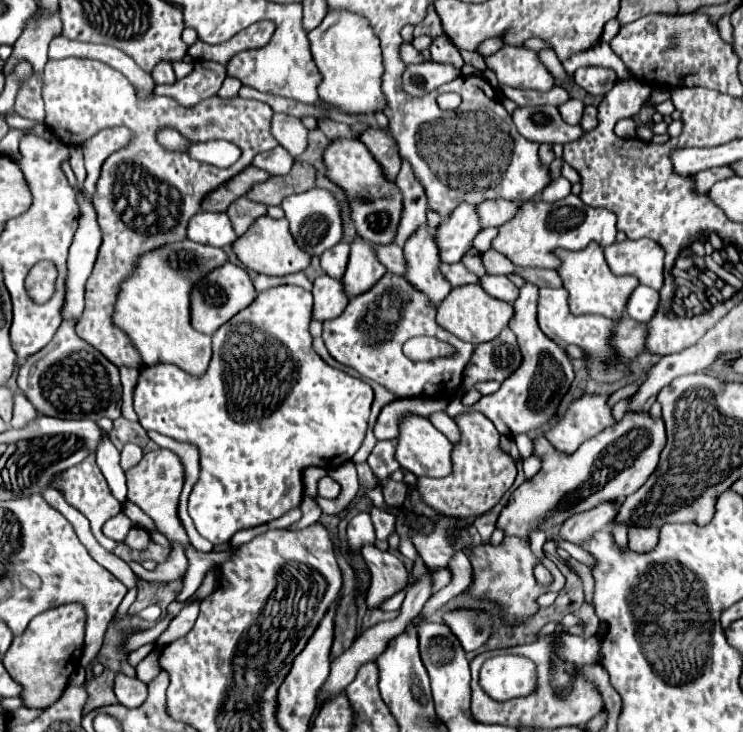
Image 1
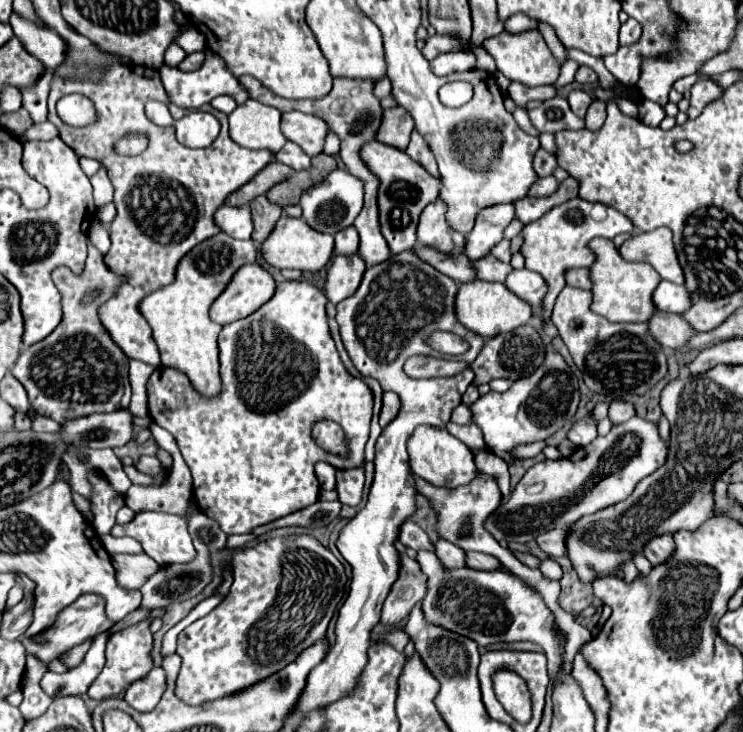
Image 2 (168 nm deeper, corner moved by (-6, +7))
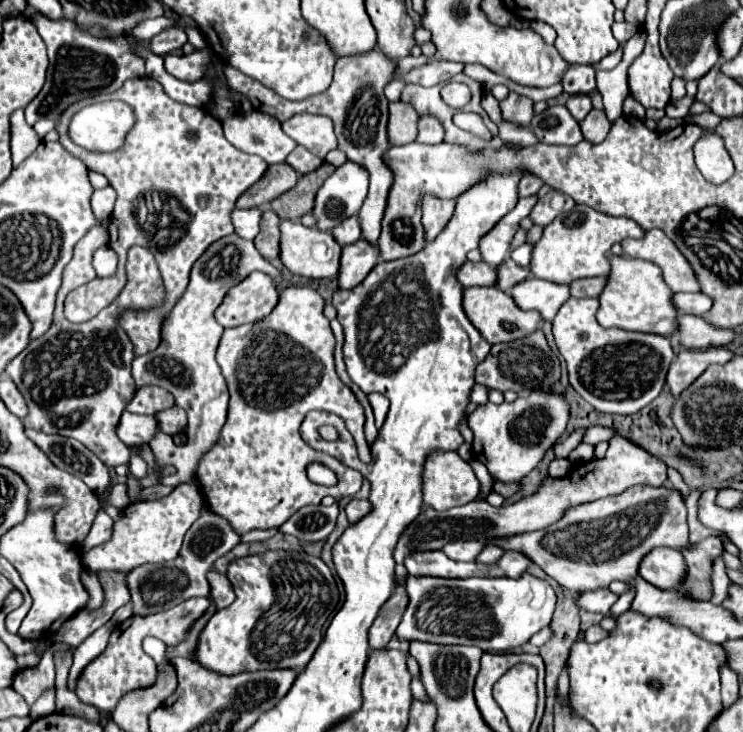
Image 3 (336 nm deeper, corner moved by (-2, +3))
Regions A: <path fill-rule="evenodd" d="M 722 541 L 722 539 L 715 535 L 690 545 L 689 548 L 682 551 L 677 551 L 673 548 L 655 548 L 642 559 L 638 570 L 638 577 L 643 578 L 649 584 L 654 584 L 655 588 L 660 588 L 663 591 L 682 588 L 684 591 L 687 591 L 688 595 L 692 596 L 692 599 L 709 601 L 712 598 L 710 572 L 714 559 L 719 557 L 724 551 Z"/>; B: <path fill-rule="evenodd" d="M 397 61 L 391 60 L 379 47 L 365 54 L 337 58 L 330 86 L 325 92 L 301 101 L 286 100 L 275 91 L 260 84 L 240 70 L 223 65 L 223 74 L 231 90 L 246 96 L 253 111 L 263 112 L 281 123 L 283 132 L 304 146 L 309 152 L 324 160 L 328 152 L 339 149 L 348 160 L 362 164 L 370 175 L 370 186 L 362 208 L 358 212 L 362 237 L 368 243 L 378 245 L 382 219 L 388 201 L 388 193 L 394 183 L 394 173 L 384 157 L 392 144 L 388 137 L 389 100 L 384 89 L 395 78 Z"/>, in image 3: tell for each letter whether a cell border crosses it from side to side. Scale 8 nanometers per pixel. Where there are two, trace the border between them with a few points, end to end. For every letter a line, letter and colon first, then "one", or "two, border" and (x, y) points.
A: two, border (682, 551), (685, 572), (681, 587)
B: two, border (281, 123), (295, 113), (307, 112), (326, 115), (332, 121), (338, 147)

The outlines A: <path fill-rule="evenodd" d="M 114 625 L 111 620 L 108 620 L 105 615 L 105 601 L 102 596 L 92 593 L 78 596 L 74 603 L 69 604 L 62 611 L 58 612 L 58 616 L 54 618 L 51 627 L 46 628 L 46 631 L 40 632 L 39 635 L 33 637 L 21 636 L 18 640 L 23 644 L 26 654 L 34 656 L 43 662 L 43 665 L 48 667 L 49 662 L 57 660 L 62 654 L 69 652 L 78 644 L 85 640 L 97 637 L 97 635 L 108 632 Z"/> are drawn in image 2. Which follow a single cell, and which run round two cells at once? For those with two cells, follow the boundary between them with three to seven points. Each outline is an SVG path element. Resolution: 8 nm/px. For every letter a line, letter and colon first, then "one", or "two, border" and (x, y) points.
A: one

